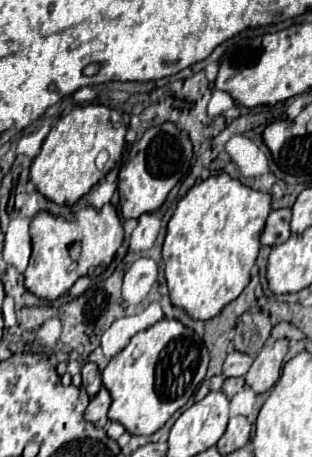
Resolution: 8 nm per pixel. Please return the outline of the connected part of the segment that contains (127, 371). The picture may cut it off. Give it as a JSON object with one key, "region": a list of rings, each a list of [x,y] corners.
{"region":[[[161,319],[153,327],[139,331],[137,335],[131,337],[129,345],[121,353],[117,353],[103,369],[103,387],[113,397],[109,419],[119,421],[131,435],[153,435],[169,421],[169,417],[177,409],[181,409],[189,401],[189,397],[195,395],[199,383],[205,379],[207,363],[209,363],[209,351],[203,339],[177,319]]]}

